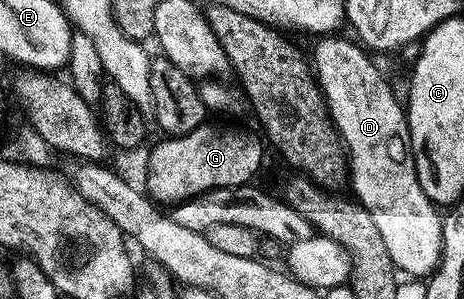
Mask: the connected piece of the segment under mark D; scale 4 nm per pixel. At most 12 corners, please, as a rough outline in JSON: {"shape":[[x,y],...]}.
{"shape":[[322,35],[313,75],[394,269],[432,276],[441,217],[374,57]]}

